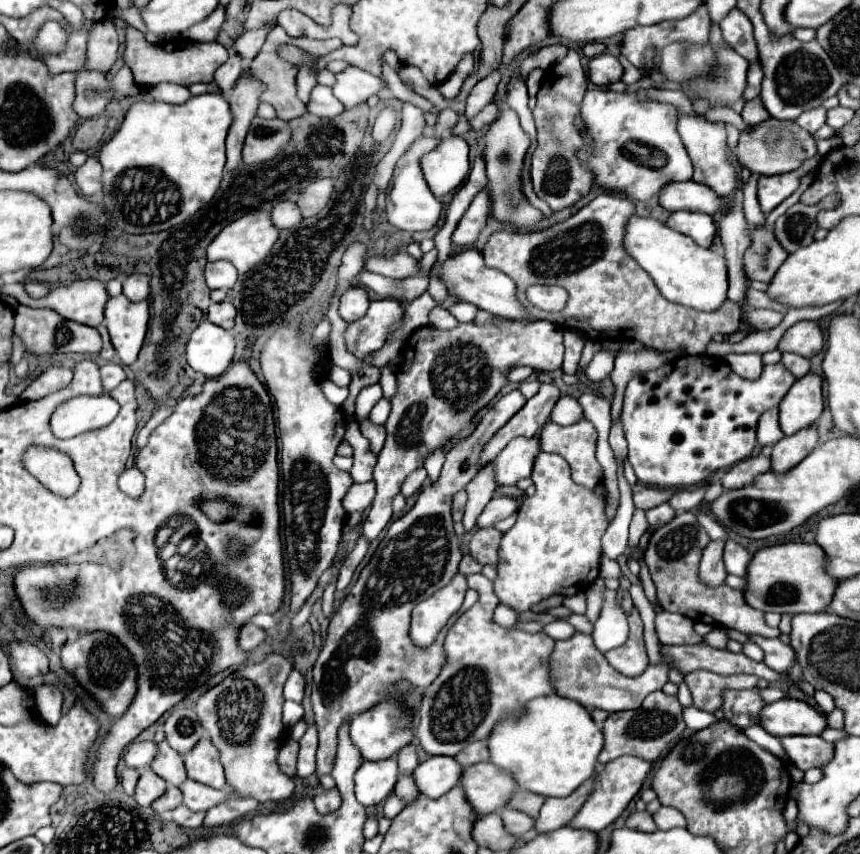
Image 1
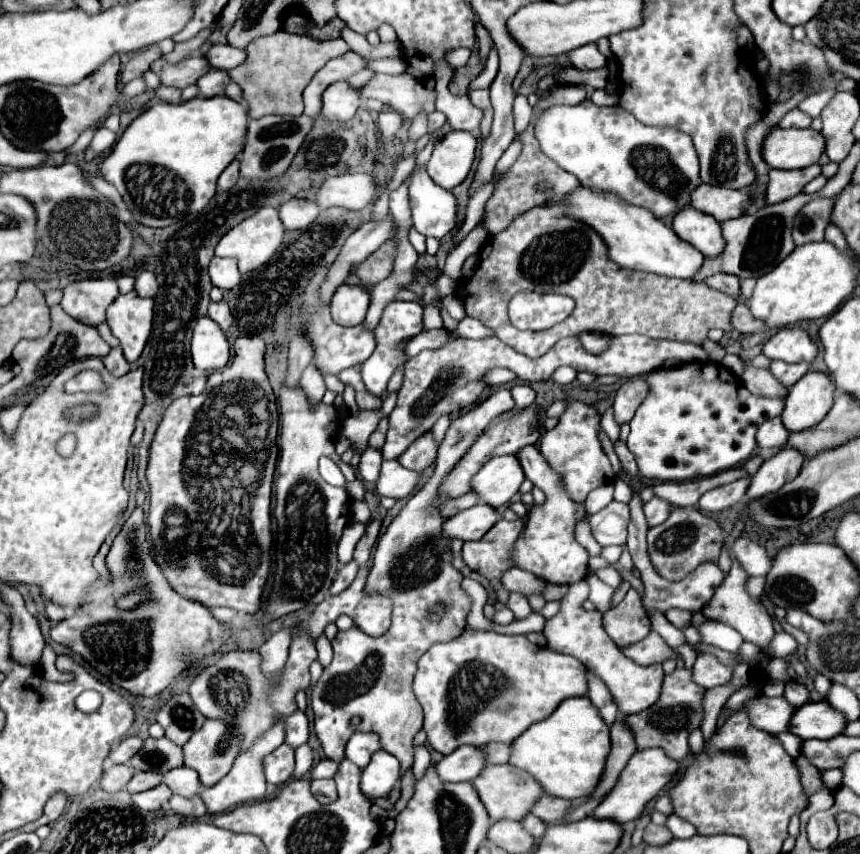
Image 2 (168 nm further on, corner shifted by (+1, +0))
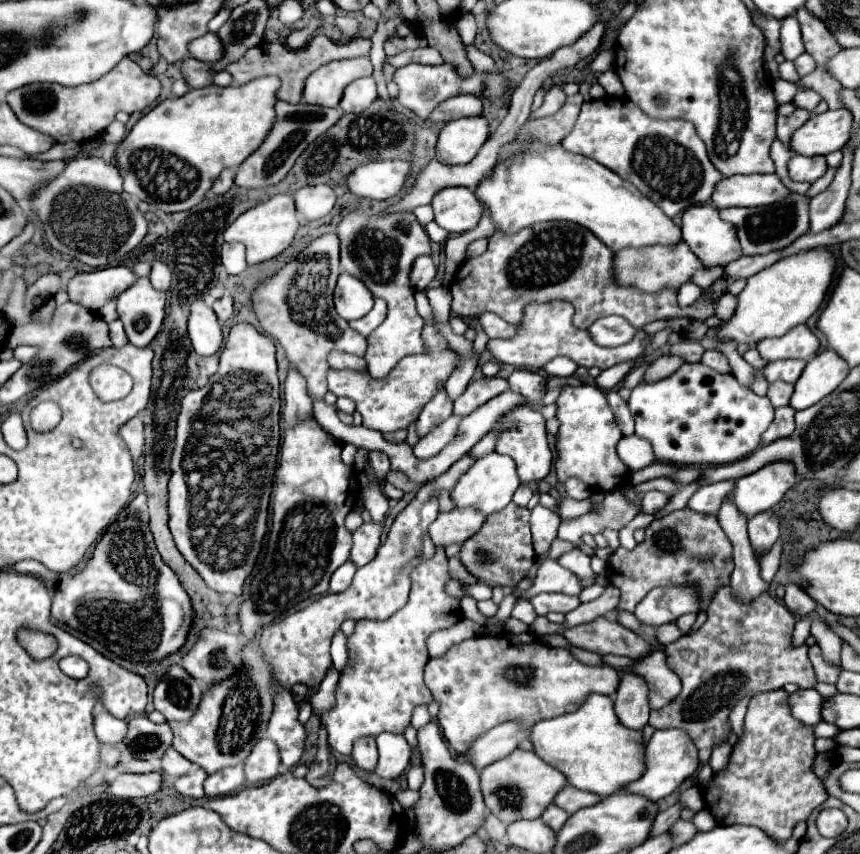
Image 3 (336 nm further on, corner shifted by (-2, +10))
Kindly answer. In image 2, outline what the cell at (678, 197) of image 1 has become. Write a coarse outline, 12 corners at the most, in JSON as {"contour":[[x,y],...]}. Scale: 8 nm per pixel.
{"contour":[[700,184],[692,208],[718,222],[748,212],[748,190]]}

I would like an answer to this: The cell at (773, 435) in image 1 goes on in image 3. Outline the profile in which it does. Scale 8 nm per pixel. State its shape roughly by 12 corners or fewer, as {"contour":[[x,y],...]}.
{"contour":[[791,406],[775,408],[763,440],[789,436],[795,428]]}

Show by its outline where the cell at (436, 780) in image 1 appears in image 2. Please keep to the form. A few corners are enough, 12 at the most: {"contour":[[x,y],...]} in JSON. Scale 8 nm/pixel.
{"contour":[[460,746],[438,764],[446,782],[474,780],[486,752]]}

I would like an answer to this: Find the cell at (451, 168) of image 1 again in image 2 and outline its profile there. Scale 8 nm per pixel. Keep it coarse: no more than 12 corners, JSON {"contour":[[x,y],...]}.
{"contour":[[448,132],[426,166],[446,190],[464,182],[476,158],[470,132]]}

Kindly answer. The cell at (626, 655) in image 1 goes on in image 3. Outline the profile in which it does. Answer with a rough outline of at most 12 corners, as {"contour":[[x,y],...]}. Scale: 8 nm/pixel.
{"contour":[[715,514],[653,520],[607,578],[617,610],[655,586],[695,582],[701,610],[729,584],[731,544]]}

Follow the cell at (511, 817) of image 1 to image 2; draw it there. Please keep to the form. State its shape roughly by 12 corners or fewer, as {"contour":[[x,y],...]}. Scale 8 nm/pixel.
{"contour":[[528,814],[522,822],[534,838],[542,838],[548,824],[534,814]]}

